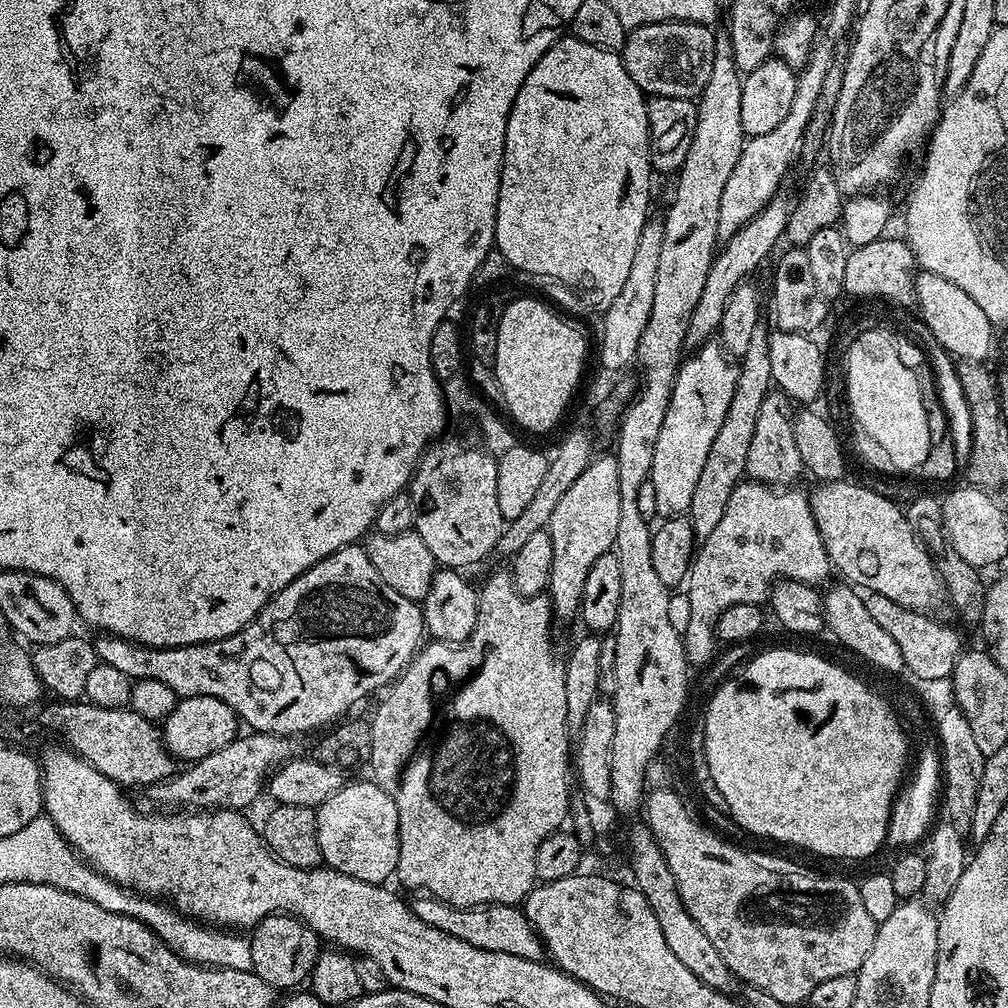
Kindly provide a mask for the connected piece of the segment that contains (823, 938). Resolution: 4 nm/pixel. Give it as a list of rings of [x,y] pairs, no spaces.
[[[667,787],[649,791],[642,805],[643,823],[658,842],[662,854],[674,876],[682,906],[702,926],[706,938],[714,942],[714,950],[722,954],[722,962],[732,971],[737,981],[754,986],[778,998],[785,1006],[803,1005],[810,990],[830,978],[851,976],[860,971],[870,946],[874,946],[877,925],[862,906],[862,894],[855,883],[839,880],[836,876],[819,876],[792,860],[767,856],[764,852],[747,852],[727,844],[708,828],[703,828],[688,813],[684,800]]]

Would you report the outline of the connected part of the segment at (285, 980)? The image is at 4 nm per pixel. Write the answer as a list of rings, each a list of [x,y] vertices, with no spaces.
[[[273,914],[260,921],[251,929],[250,958],[252,971],[262,978],[262,982],[277,990],[296,990],[309,979],[322,951],[322,941],[310,925],[295,914]]]

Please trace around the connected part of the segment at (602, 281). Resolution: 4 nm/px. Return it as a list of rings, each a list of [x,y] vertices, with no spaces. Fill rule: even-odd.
[[[565,34],[560,37],[542,58],[526,74],[526,82],[522,82],[522,90],[518,90],[518,98],[514,98],[514,106],[506,122],[506,142],[504,143],[504,161],[500,171],[500,189],[498,190],[498,210],[496,211],[495,251],[504,255],[506,262],[513,269],[525,272],[528,276],[549,276],[548,280],[564,284],[579,294],[586,304],[602,314],[618,298],[623,284],[630,274],[630,265],[634,263],[634,250],[638,250],[638,238],[642,235],[642,226],[650,219],[648,199],[652,196],[652,179],[654,173],[648,157],[648,101],[646,94],[626,74],[623,59],[617,53],[607,52],[598,46],[590,46],[578,37]]]

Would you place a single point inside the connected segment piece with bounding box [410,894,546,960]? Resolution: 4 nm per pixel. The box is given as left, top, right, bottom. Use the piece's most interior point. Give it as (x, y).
(503, 927)

